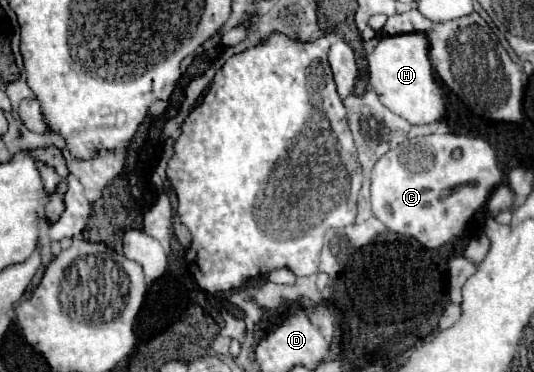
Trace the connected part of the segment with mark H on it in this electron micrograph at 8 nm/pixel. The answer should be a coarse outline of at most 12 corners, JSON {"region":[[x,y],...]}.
{"region":[[420,33],[368,55],[380,101],[412,125],[446,115]]}

